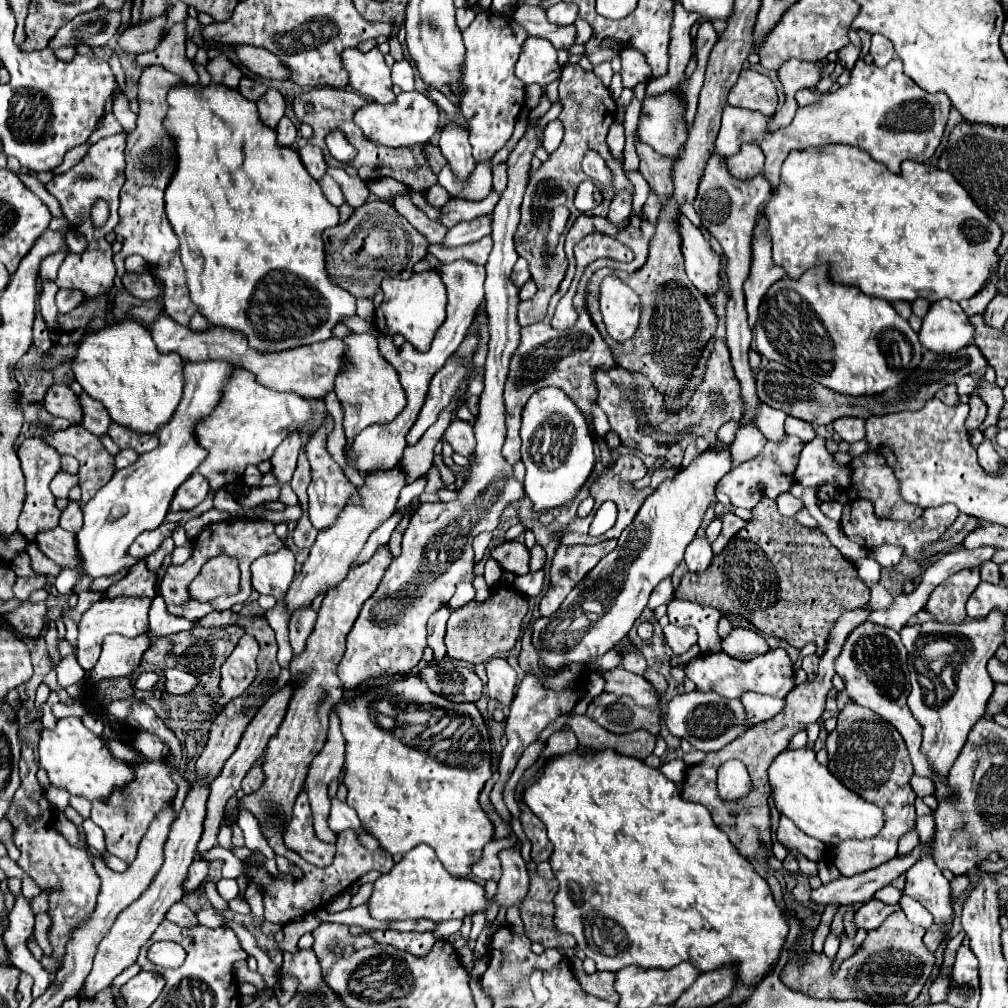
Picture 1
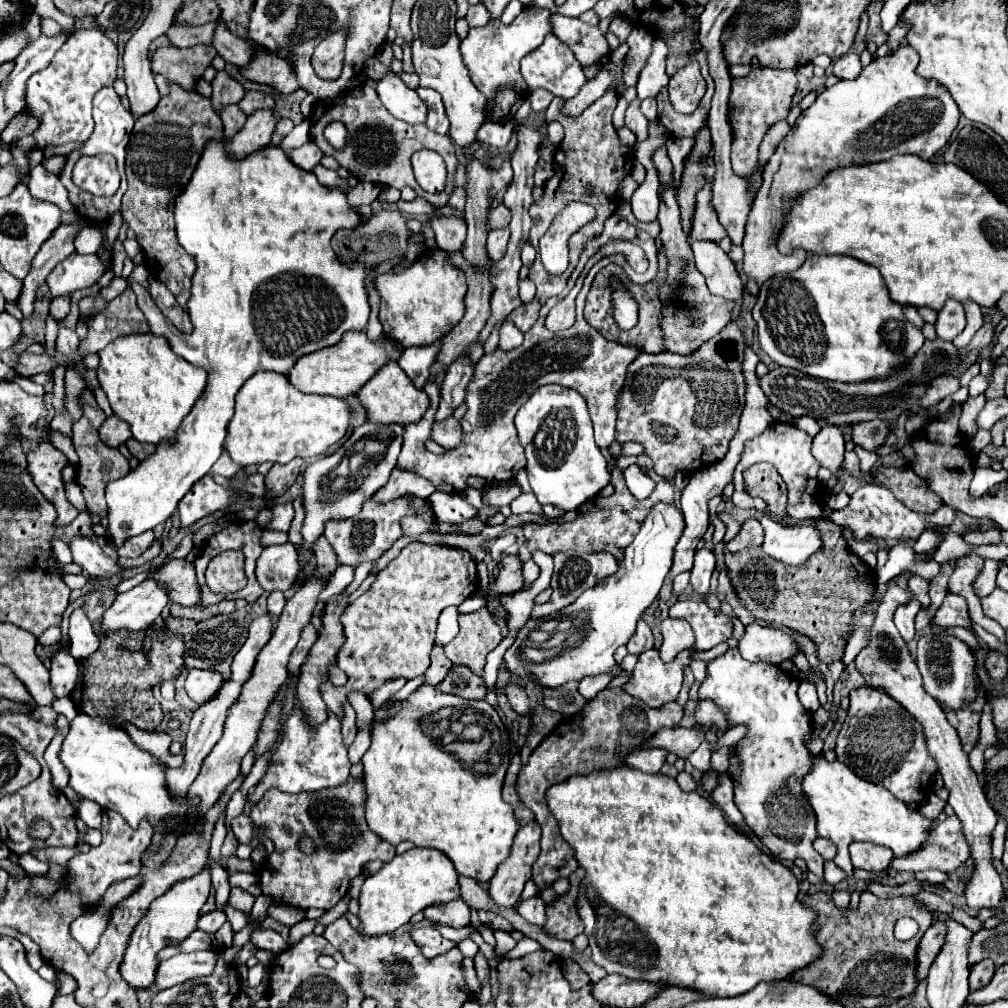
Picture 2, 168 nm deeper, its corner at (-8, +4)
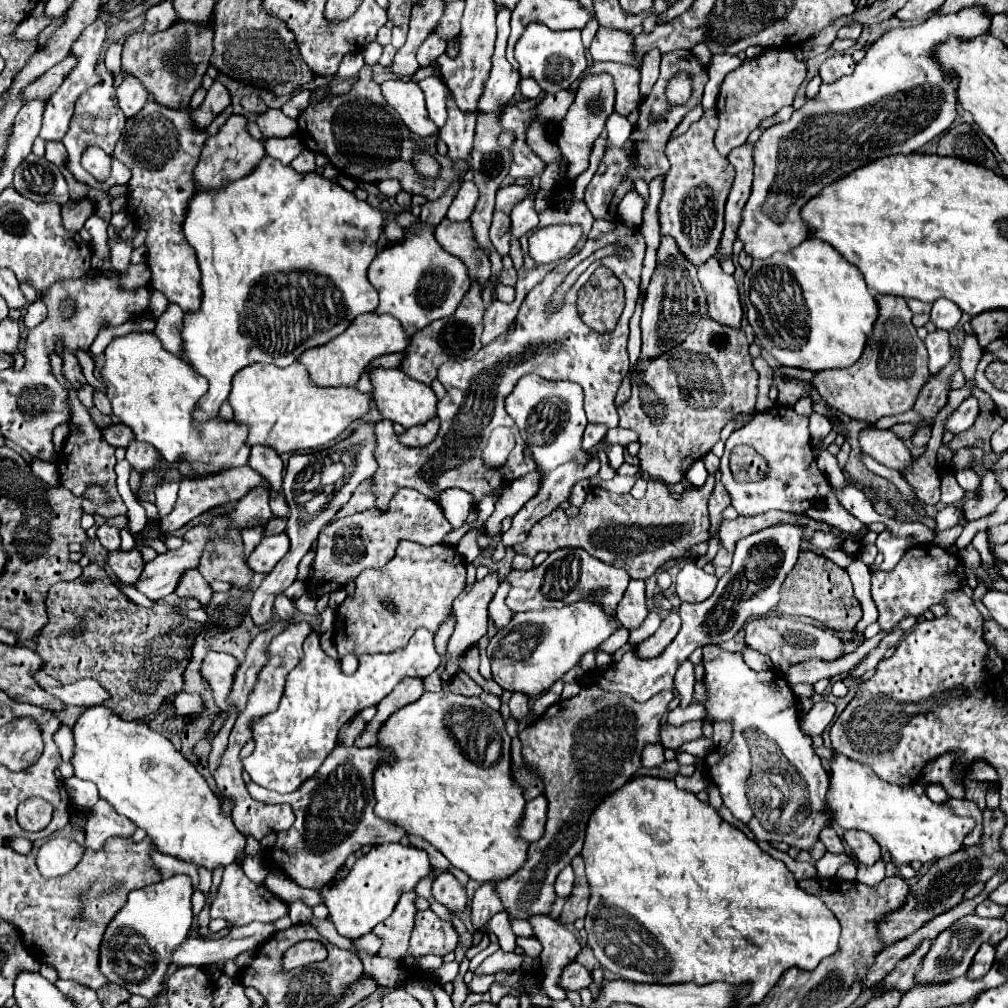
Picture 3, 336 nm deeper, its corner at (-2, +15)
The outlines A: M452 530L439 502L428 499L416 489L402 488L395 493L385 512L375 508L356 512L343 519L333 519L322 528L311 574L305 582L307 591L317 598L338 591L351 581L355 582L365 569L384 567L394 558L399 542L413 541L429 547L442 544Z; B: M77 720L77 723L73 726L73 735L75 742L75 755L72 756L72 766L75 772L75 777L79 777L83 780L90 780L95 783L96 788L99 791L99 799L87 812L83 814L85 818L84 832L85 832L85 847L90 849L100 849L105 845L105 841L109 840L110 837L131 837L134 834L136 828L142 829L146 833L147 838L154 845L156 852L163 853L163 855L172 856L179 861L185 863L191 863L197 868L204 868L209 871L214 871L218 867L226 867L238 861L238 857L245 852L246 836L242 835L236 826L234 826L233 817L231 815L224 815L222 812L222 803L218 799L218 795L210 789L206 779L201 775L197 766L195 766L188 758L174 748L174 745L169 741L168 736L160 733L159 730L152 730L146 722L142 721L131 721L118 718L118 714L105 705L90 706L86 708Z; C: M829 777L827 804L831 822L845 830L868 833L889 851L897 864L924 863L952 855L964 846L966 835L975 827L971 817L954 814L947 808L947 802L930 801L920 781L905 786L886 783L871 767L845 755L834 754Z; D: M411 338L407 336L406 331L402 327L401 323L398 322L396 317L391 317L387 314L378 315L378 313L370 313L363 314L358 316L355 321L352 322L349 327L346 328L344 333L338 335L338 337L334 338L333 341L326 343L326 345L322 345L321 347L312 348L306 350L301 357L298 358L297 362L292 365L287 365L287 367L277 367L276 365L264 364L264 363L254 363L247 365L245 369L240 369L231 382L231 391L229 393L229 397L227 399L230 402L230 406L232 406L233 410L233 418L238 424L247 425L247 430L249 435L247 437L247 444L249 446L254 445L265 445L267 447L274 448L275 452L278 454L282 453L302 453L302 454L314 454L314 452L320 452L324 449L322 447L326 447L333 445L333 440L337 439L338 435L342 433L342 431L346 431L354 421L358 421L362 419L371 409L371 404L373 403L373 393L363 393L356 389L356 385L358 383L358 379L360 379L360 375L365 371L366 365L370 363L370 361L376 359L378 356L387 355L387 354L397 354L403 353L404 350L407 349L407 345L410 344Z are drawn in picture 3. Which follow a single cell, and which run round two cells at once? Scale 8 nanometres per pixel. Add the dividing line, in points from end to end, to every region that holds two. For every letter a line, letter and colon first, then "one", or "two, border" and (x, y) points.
A: one
B: two, border (101, 798), (119, 813), (136, 827)
C: one
D: two, border (297, 362), (305, 367), (308, 375), (319, 385), (354, 386)

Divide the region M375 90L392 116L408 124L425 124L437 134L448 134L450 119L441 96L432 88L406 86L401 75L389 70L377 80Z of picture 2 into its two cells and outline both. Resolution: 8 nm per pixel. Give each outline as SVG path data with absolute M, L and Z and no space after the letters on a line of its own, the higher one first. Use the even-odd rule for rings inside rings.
M389 70L377 81L375 90L382 105L392 116L413 125L425 122L428 107L422 102L415 89L406 86L401 75Z
M417 87L415 91L428 107L427 118L423 123L426 128L432 130L432 132L437 132L437 134L448 134L450 119L446 115L441 96L436 91L432 91L432 88Z

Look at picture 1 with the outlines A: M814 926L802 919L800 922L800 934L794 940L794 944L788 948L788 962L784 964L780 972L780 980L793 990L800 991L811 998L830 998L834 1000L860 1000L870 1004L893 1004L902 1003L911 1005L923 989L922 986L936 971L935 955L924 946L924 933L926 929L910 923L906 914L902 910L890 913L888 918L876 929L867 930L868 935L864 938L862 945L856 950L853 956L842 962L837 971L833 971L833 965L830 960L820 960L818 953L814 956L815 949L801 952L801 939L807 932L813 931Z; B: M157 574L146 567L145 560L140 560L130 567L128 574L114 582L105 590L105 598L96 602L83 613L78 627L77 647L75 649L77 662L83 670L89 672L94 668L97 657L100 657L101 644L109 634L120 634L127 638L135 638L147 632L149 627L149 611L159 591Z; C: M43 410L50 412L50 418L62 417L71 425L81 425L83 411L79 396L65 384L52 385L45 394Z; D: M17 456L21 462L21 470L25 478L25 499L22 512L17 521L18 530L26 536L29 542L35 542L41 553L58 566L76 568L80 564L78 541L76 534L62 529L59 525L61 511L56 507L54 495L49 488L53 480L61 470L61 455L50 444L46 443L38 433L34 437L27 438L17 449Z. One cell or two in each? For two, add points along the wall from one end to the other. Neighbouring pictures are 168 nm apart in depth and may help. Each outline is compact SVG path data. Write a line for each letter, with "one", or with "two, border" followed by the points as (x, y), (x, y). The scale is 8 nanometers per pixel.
A: one
B: two, border (105, 597), (133, 595), (146, 596), (151, 599)
C: one
D: two, border (59, 525), (42, 531), (35, 538), (35, 541)

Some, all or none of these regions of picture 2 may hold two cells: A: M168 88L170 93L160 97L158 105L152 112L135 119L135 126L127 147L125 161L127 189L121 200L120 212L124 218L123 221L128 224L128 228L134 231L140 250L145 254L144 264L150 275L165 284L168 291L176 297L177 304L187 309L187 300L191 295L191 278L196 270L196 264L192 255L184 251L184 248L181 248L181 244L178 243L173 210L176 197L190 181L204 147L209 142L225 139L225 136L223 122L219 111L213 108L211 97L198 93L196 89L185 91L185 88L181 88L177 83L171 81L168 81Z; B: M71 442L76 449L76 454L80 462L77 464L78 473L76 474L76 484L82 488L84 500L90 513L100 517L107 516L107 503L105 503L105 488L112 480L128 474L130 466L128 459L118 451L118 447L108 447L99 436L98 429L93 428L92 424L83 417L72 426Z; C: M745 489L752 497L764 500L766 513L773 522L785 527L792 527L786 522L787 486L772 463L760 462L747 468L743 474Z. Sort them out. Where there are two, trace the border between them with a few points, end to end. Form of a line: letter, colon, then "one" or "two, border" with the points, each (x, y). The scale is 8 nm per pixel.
A: one
B: one
C: one

